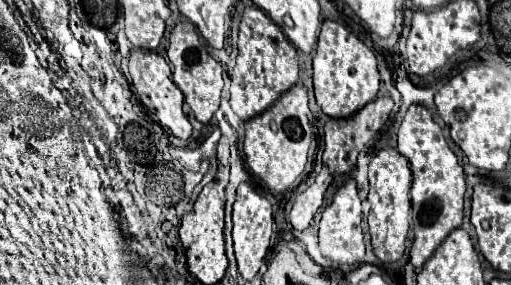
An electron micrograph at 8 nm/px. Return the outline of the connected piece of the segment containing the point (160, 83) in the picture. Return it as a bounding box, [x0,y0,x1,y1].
[129,50,191,140]

